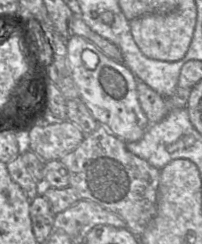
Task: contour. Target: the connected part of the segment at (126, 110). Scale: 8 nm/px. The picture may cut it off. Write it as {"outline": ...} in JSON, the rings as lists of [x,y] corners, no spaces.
{"outline":[[[71,35],[68,39],[67,59],[79,98],[100,126],[125,143],[140,140],[149,121],[140,106],[136,77],[130,69],[123,62],[112,60],[93,43],[78,35]]]}

